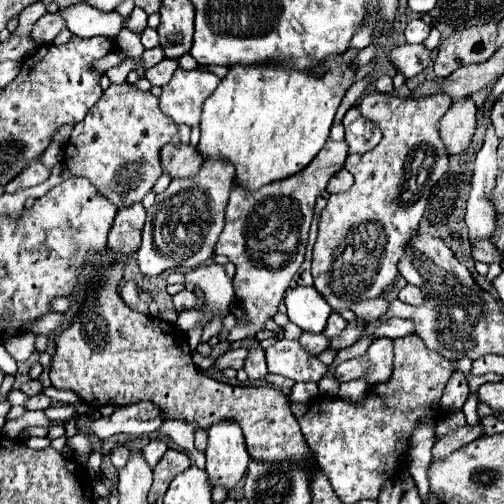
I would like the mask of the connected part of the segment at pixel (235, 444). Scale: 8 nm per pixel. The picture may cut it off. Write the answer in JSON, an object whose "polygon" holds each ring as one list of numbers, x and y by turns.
{"polygon":[[216,422,208,428,206,448,206,472,212,486,224,486,232,490,248,468,248,450,244,450,244,436,236,422]]}

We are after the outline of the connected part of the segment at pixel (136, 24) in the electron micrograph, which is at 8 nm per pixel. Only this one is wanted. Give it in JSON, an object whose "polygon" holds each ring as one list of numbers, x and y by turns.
{"polygon":[[135,7,126,22,126,28,134,32,141,32,147,27,147,19,148,15,145,11]]}

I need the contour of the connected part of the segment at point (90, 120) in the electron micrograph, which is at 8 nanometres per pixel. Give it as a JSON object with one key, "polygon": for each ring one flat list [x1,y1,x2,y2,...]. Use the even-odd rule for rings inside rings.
{"polygon":[[128,82,110,84,96,106,88,110,86,118,74,126,64,150,64,164,72,176,88,178,100,194,118,208,124,208,132,202,140,202,150,192,162,174,160,150,170,142,180,142,178,130,172,118,160,112,158,98,150,92,140,92]]}

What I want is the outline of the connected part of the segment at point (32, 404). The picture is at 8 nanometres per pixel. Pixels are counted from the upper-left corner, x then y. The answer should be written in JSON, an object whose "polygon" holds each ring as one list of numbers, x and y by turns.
{"polygon":[[38,394,38,396,32,396,28,402,26,402,26,410,44,410,52,406,52,400,46,396,46,394]]}

